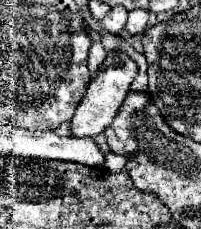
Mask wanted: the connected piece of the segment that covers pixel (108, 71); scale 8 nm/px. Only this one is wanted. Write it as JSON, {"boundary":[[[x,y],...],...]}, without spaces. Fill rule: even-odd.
{"boundary":[[[108,52],[102,68],[98,70],[98,76],[88,84],[86,96],[80,100],[80,106],[76,108],[76,114],[72,118],[72,136],[98,136],[108,128],[108,124],[114,120],[116,112],[120,110],[120,104],[124,102],[132,80],[138,74],[136,62],[124,54],[124,52]]]}

